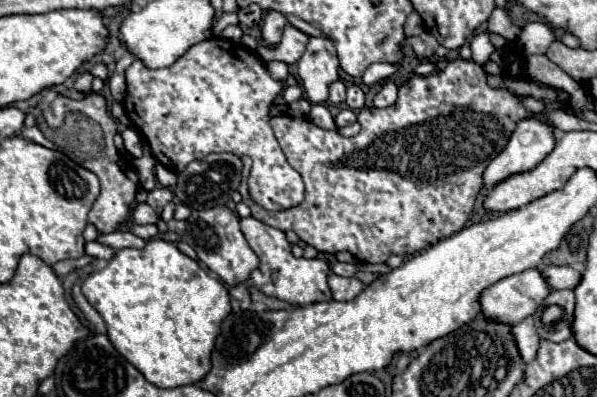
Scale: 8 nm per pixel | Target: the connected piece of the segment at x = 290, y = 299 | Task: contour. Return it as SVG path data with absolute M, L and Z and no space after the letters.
M254 217L240 219L240 229L248 245L260 259L260 265L248 277L250 285L254 285L258 291L262 291L268 297L278 297L290 305L310 305L310 303L332 299L332 293L328 287L330 267L324 259L304 259L304 257L296 259L290 251L290 243L284 237L284 231L270 227Z

